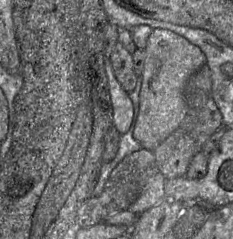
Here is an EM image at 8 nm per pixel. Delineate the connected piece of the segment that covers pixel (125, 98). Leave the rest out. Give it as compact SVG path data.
M105 50L105 70L108 78L111 101L113 105L113 124L118 133L128 132L137 120L136 93L131 92L114 75L111 68L111 53Z

